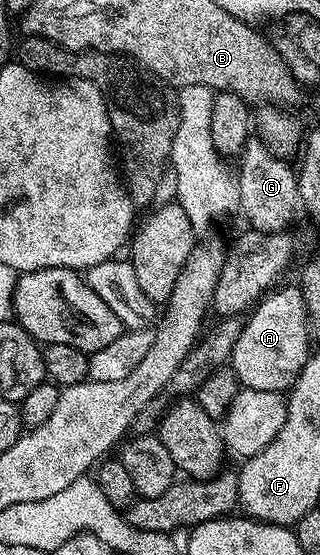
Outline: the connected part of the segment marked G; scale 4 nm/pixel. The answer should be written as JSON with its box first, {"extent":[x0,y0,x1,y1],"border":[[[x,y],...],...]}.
{"extent":[236,136,302,234],"border":[[[253,136],[248,139],[243,149],[243,157],[241,162],[241,170],[236,171],[237,180],[239,182],[239,200],[241,201],[240,213],[245,214],[245,218],[249,221],[248,225],[259,232],[271,232],[279,234],[290,229],[289,225],[297,218],[297,209],[302,209],[301,189],[297,183],[298,171],[288,166],[284,157],[273,153],[272,149],[260,137]]]}

